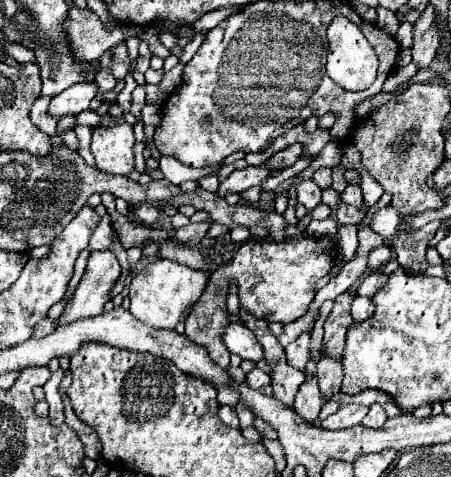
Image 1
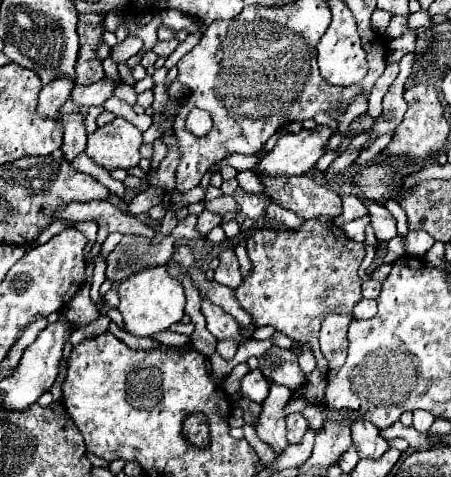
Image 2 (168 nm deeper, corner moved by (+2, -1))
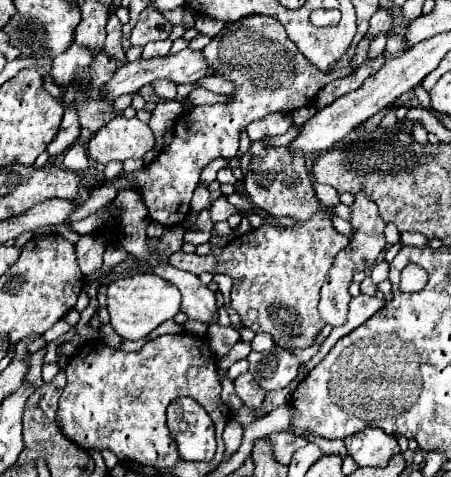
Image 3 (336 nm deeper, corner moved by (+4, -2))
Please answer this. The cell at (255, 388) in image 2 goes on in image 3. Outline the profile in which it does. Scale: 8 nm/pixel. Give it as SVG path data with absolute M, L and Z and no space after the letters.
M251 372L235 380L235 392L245 402L245 406L251 406L251 408L261 408L263 398L265 398L265 390L253 380Z

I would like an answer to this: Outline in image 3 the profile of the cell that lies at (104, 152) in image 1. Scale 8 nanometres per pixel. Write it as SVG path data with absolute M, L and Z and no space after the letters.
M117 116L93 134L87 144L87 154L91 160L101 164L113 160L125 162L129 158L141 158L153 146L155 136L147 124L143 124L139 118L127 120L125 116Z

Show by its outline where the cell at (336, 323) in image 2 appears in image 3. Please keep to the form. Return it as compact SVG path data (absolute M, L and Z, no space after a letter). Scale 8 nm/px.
M359 192L359 194L355 194L355 204L351 206L351 210L353 210L351 226L353 226L355 236L351 238L347 250L343 250L341 254L335 256L335 262L333 262L333 266L329 270L329 282L325 282L323 288L321 288L319 314L323 318L323 322L329 324L329 326L343 326L347 322L347 308L349 308L349 302L351 302L349 284L351 284L353 272L357 272L357 270L369 270L377 262L381 250L385 248L385 236L383 236L385 222L379 216L377 204L373 200L369 200L367 194Z

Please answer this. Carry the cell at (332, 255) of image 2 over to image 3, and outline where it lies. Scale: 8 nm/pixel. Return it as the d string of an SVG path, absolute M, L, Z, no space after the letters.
M315 216L309 222L279 228L263 224L243 236L237 236L225 248L211 252L203 258L197 254L175 252L169 256L169 264L193 274L221 272L233 280L241 280L231 290L231 306L241 316L241 324L253 332L267 332L281 348L307 348L313 344L317 332L325 323L317 312L319 290L331 268L335 254L345 250L349 238L339 234L331 220Z

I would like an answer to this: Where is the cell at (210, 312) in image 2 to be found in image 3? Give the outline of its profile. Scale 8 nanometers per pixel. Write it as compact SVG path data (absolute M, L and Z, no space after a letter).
M161 264L153 268L153 272L179 288L183 296L181 312L185 312L191 320L199 320L205 324L211 324L217 320L215 294L199 280L199 276L173 268L169 264Z

